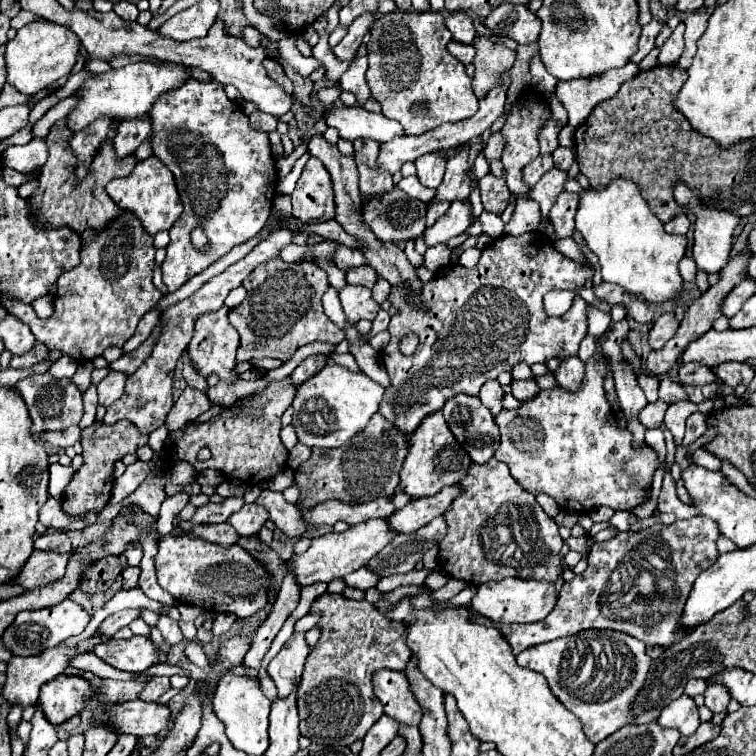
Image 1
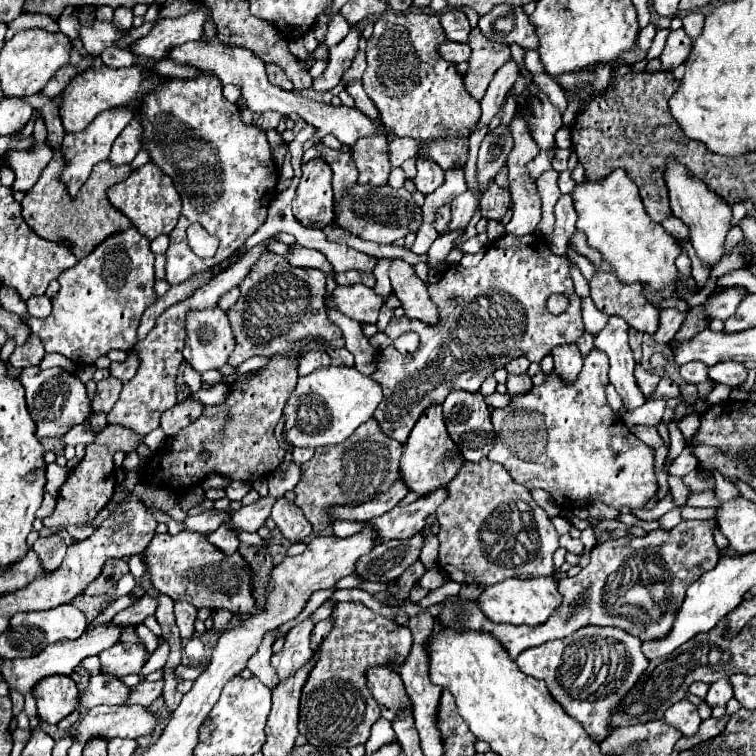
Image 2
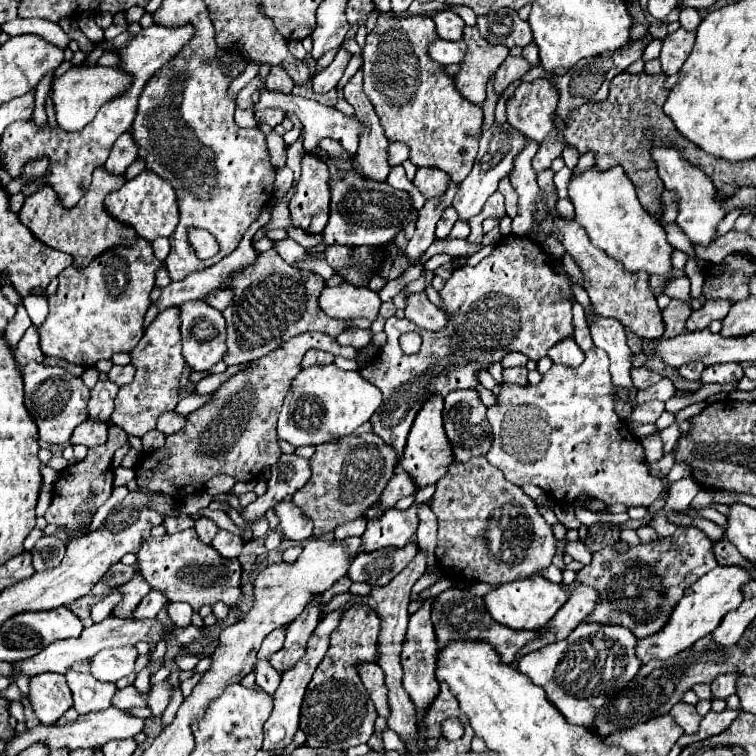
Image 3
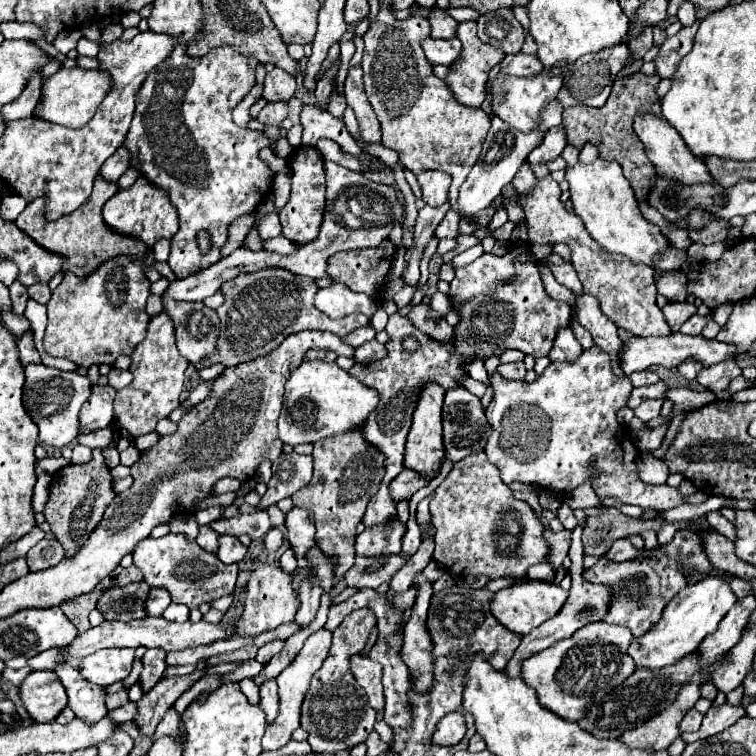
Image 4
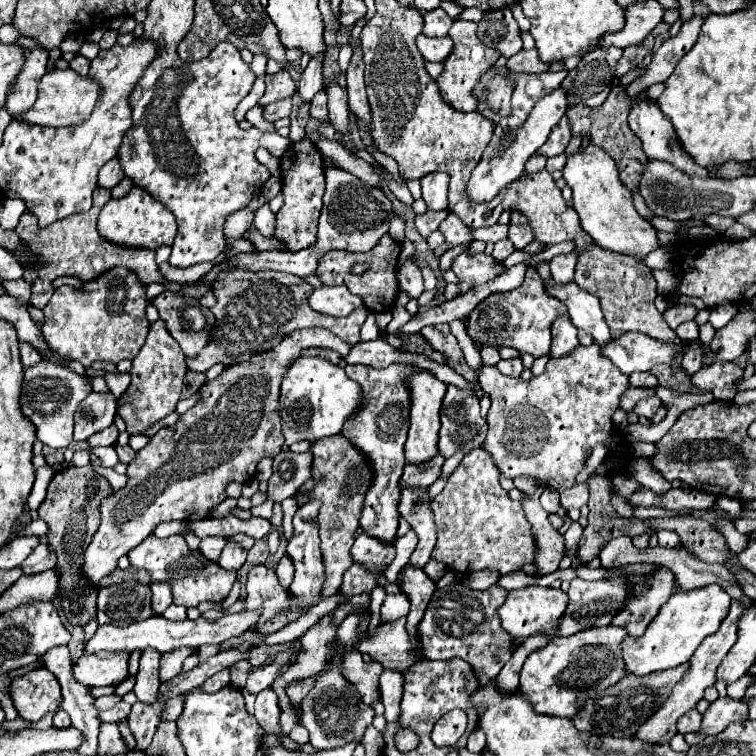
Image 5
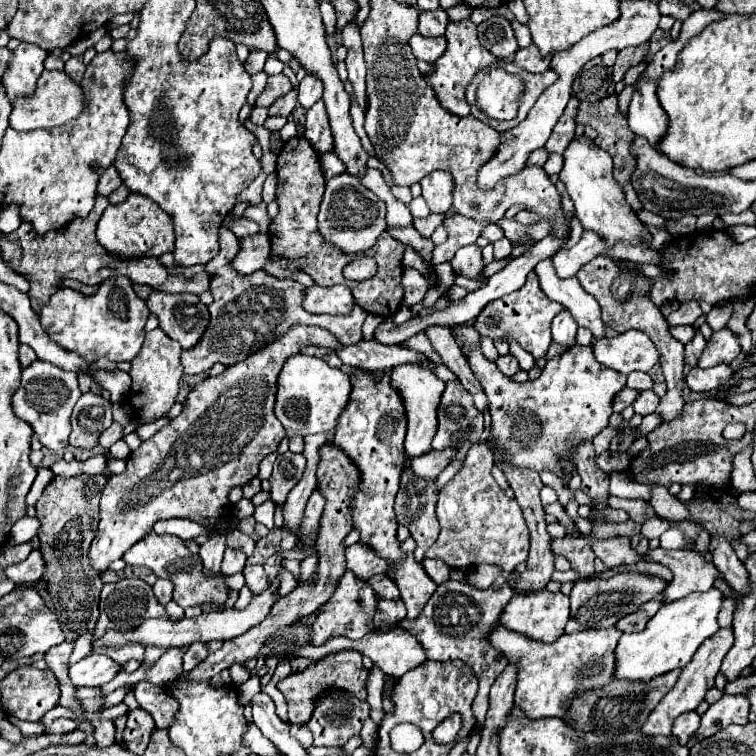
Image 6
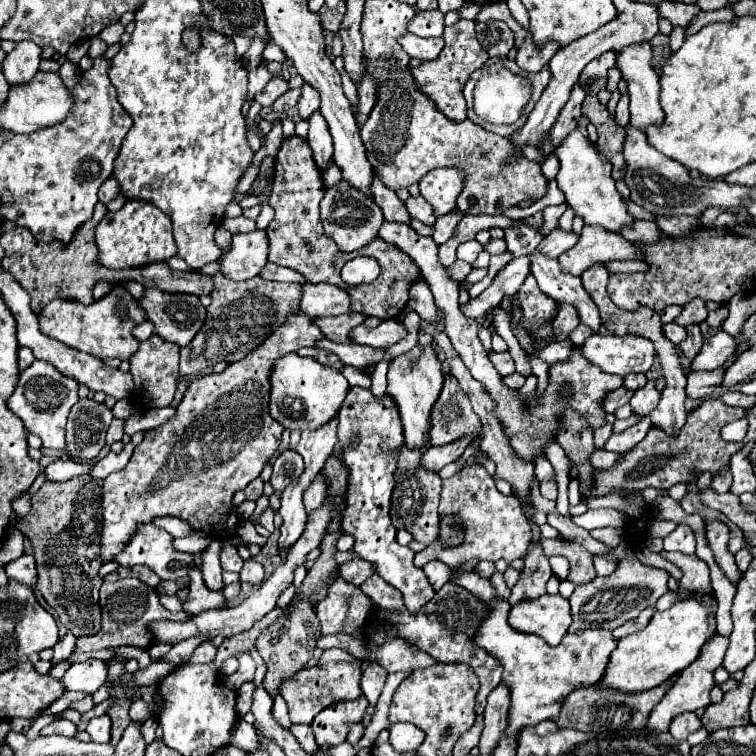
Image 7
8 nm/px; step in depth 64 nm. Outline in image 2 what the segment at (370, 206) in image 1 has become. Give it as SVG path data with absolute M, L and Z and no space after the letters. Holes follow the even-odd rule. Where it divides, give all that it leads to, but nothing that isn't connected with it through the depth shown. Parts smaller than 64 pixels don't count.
M358 184L352 190L346 190L344 196L334 206L334 226L358 236L362 240L378 242L378 244L392 244L398 238L404 238L410 230L416 232L420 226L422 210L414 204L412 194L406 188L392 188L392 186L370 186Z

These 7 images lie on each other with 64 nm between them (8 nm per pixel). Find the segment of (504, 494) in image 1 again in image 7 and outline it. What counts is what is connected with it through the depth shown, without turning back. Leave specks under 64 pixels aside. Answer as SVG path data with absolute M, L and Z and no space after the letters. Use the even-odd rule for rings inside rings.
M468 466L462 468L456 476L442 480L442 494L440 494L440 516L456 516L462 520L466 538L464 546L458 548L444 548L440 542L430 544L428 548L418 552L414 557L414 565L423 568L425 564L438 558L440 562L448 564L450 568L456 568L458 564L464 564L472 558L478 560L490 560L496 562L504 558L506 562L512 562L516 558L524 558L530 542L532 542L532 528L520 510L520 502L516 496L504 496L496 490L494 478L484 470L484 466Z

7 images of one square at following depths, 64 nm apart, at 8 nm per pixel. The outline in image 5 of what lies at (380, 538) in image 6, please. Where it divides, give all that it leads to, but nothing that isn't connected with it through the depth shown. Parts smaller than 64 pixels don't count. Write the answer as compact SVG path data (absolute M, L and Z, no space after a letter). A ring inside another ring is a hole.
M392 364L388 368L370 368L370 366L346 366L346 374L360 384L364 404L360 410L356 410L346 422L340 434L350 440L354 448L358 448L368 462L372 462L372 484L368 494L364 496L362 514L360 514L360 528L370 538L376 538L380 542L392 544L396 542L396 530L398 530L398 510L396 502L400 496L400 476L404 468L404 442L406 432L410 426L410 394L404 384L404 376L416 372L420 368L416 366L404 366L404 364ZM406 566L402 570L400 588L410 600L410 612L406 616L406 630L410 636L416 636L416 622L424 616L424 610L436 590L436 582L426 576L426 572L418 566Z

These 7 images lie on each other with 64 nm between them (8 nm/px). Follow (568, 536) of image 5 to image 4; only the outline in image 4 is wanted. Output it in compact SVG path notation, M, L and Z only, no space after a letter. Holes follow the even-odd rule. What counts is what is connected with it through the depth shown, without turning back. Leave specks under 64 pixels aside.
M578 525L572 532L570 548L568 556L571 559L570 574L572 574L572 588L568 590L568 600L564 604L564 610L560 610L560 614L556 614L556 618L544 622L544 626L538 626L536 630L532 630L532 634L526 634L522 636L522 642L520 646L516 648L514 656L508 660L506 668L504 668L504 674L508 678L518 678L520 676L520 668L522 668L522 662L530 656L530 654L536 654L536 652L542 652L544 648L552 646L554 642L562 640L562 638L570 638L576 630L580 630L582 626L590 624L590 622L600 622L606 618L608 614L608 606L610 606L610 600L612 600L612 590L608 586L602 586L602 584L592 584L588 580L584 580L582 572L583 566L583 543L582 543L583 527Z

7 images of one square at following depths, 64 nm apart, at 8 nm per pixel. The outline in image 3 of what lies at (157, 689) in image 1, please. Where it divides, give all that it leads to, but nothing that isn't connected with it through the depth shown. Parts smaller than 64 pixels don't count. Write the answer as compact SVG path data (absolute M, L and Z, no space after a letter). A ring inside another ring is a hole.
M126 686L126 688L118 690L118 694L114 694L112 706L118 706L120 710L132 708L132 706L144 706L144 696L148 696L148 694L138 694L134 686Z

